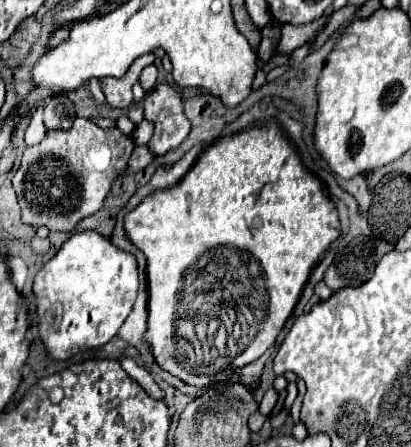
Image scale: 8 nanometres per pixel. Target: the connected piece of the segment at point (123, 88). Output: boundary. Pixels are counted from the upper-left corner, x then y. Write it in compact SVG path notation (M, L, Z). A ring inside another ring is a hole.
M148 52L144 54L142 58L136 58L134 64L128 68L128 72L124 74L124 78L120 80L114 80L114 78L106 78L102 80L102 90L104 90L104 96L106 100L112 104L112 108L130 108L134 104L134 98L132 98L132 86L134 82L138 80L140 72L144 66L152 64L154 62L154 54Z

